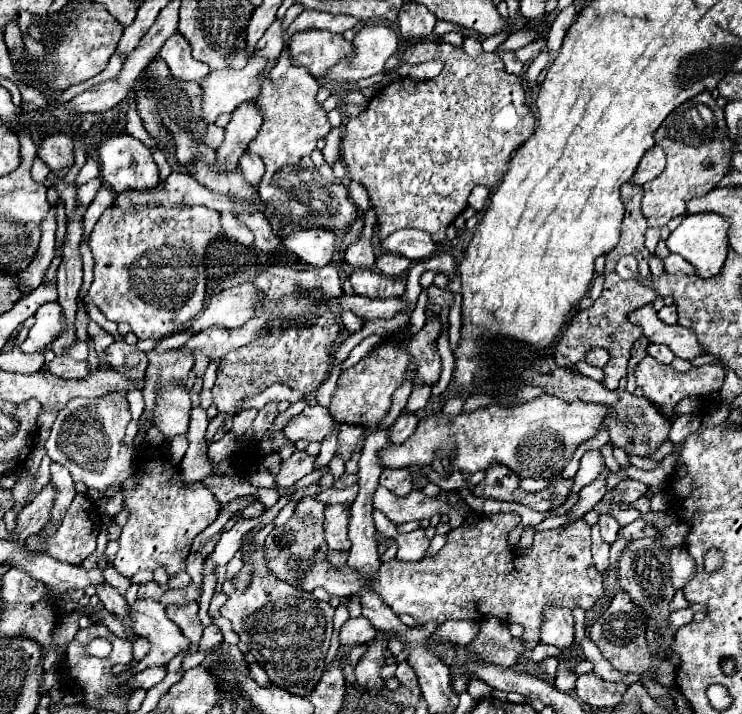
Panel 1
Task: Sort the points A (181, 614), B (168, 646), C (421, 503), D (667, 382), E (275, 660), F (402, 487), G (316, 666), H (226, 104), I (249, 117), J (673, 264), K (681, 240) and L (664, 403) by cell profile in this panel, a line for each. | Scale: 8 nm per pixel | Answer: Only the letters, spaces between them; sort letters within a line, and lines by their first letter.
A
B
C
D L
E G
F
H
I
J
K

